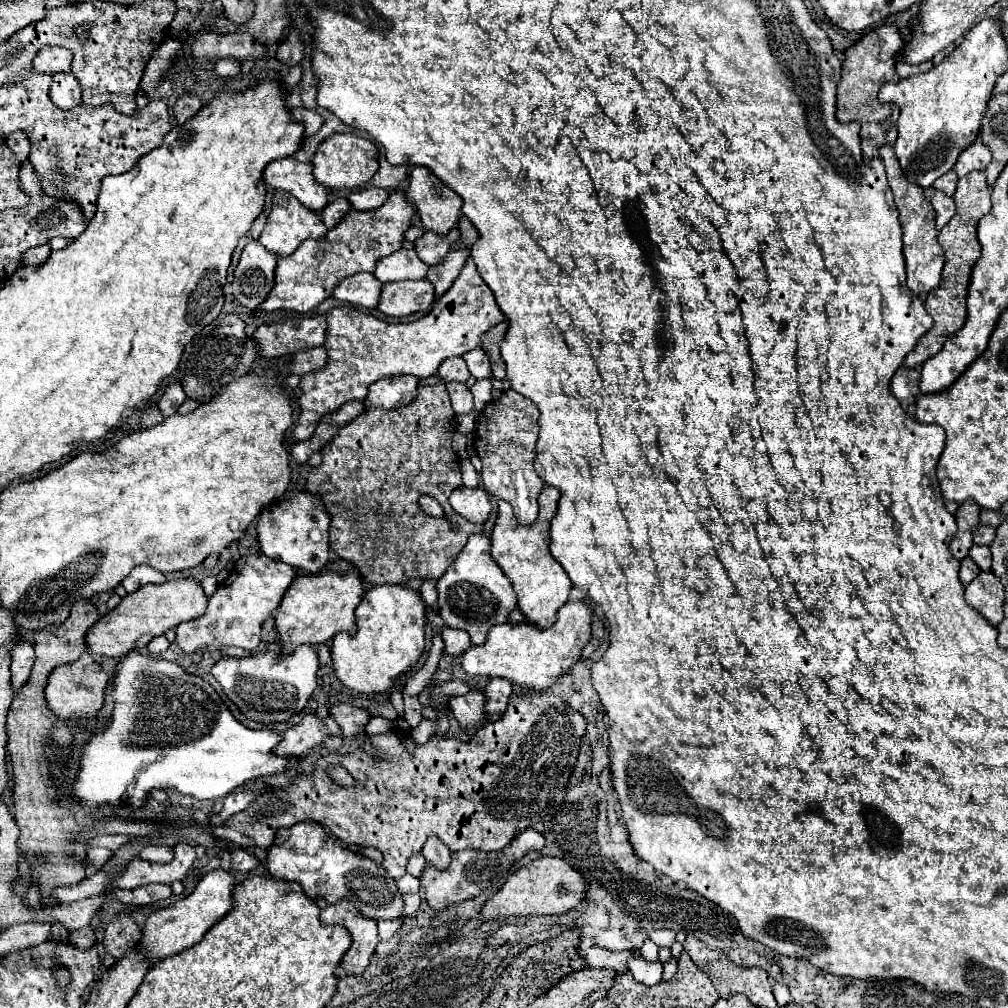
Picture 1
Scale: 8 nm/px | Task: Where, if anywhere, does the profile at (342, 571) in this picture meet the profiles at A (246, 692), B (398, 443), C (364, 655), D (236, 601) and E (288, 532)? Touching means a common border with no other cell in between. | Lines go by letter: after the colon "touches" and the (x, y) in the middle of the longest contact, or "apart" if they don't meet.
A: touches (294, 650)
B: touches (352, 565)
C: touches (354, 619)
D: touches (283, 594)
E: touches (318, 572)

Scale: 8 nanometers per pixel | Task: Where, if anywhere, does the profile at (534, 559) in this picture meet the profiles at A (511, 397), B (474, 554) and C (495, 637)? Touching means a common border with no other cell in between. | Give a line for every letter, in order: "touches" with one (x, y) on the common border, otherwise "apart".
A: touches (515, 515)
B: touches (502, 571)
C: touches (552, 624)

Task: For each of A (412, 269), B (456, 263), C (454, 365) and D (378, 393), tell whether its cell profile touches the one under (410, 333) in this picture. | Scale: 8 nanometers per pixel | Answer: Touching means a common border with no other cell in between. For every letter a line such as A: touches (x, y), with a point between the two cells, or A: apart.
A: apart
B: touches (455, 279)
C: touches (445, 359)
D: touches (388, 378)

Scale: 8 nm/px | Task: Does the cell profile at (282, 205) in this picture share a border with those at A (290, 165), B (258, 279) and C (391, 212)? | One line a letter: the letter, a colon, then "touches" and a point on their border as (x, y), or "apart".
A: touches (297, 200)
B: touches (267, 248)
C: touches (301, 242)

